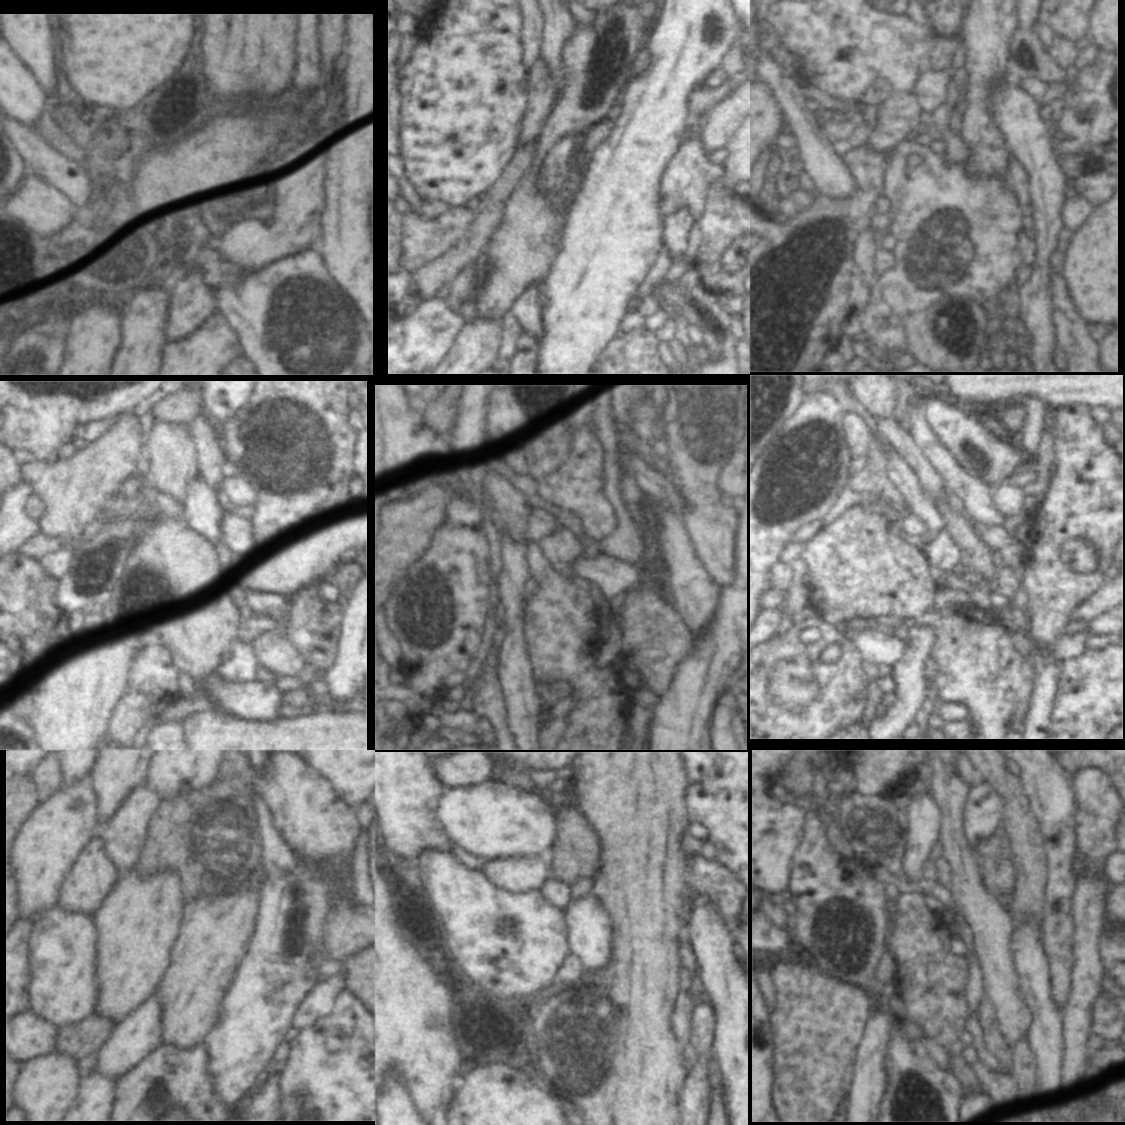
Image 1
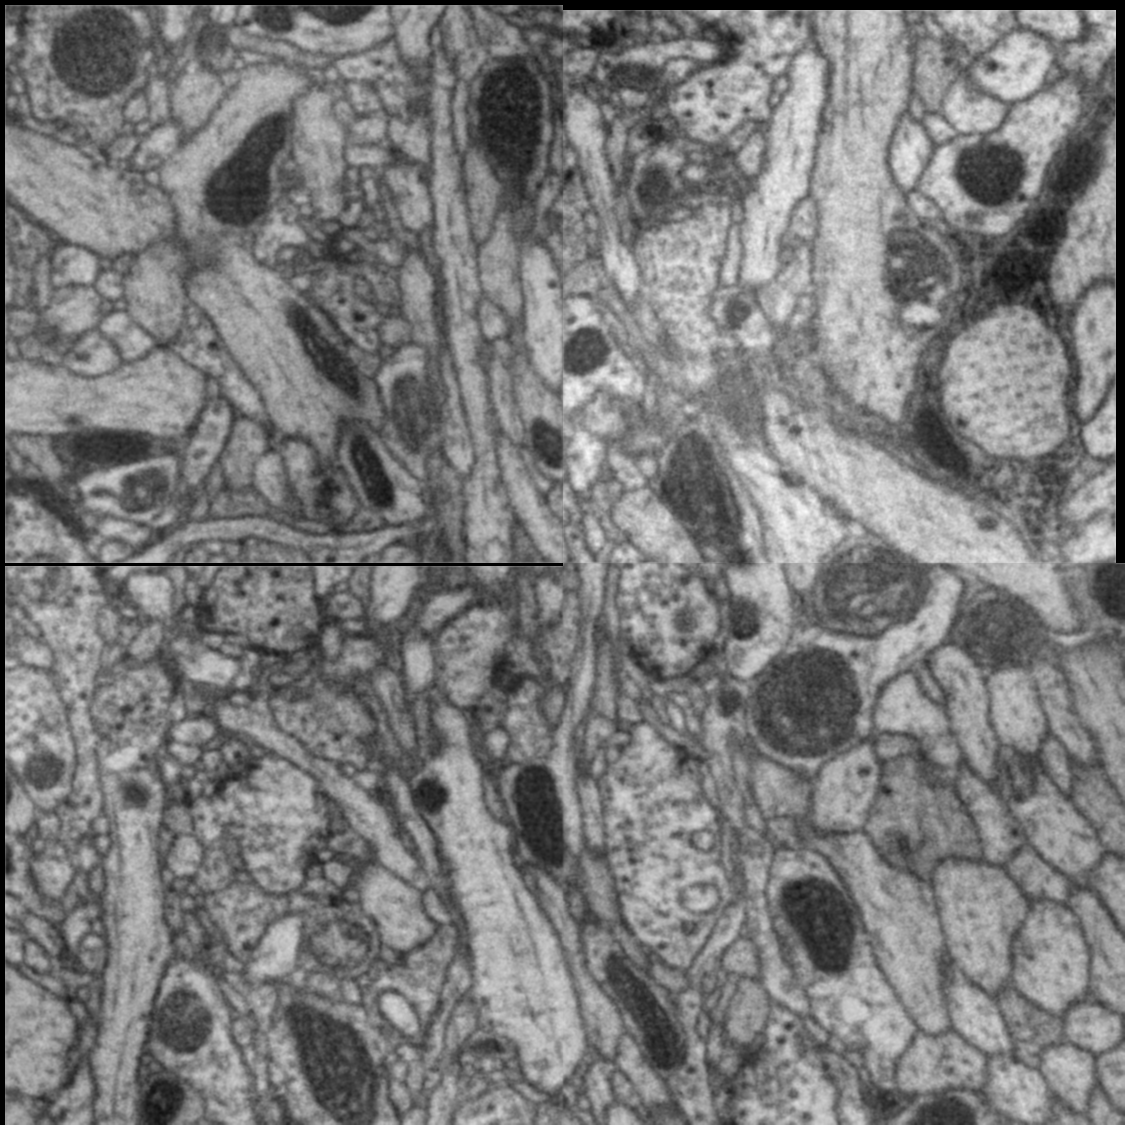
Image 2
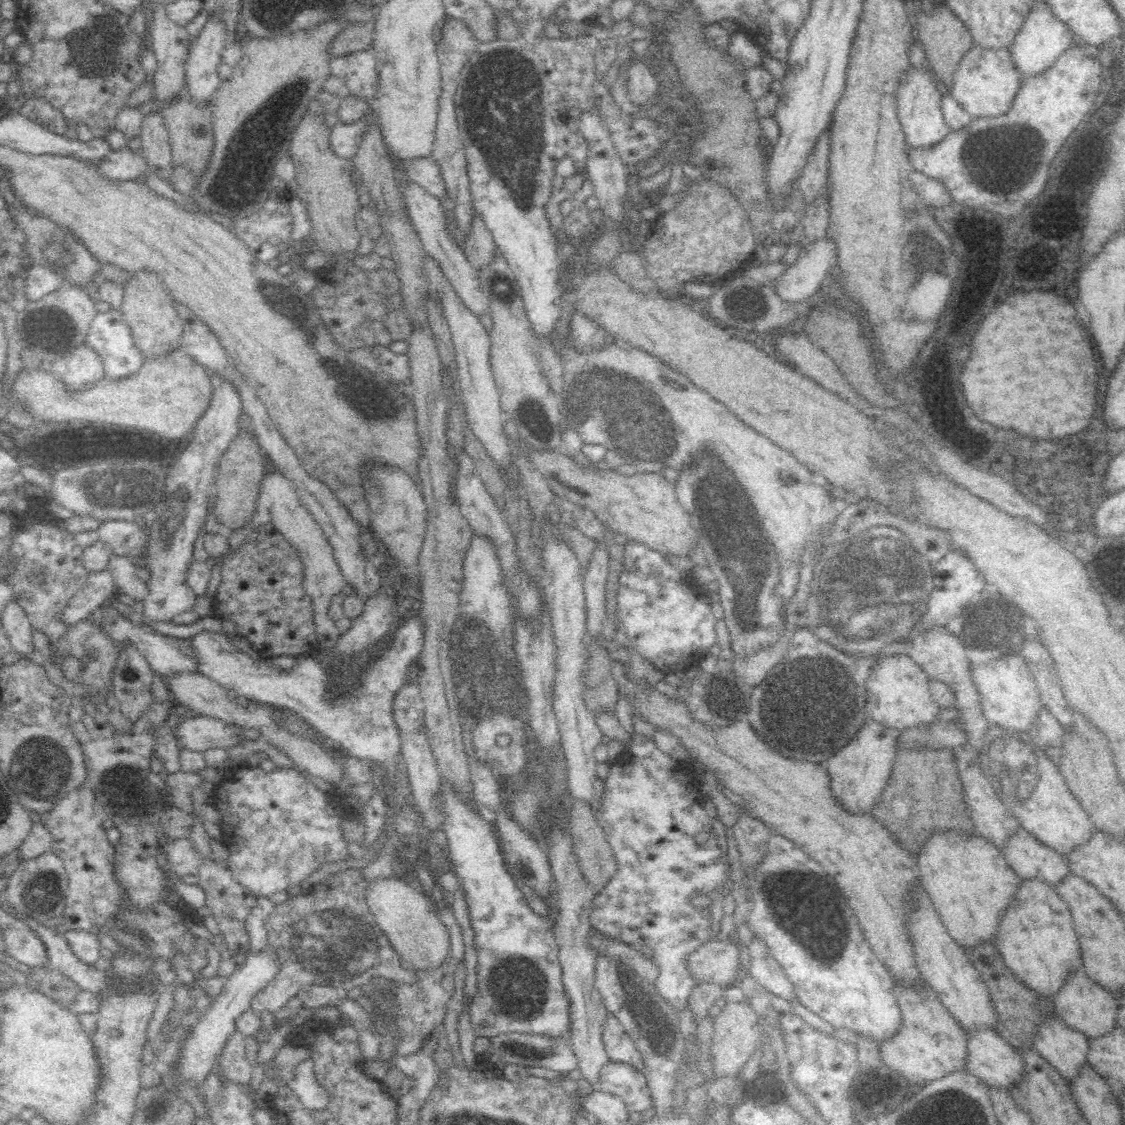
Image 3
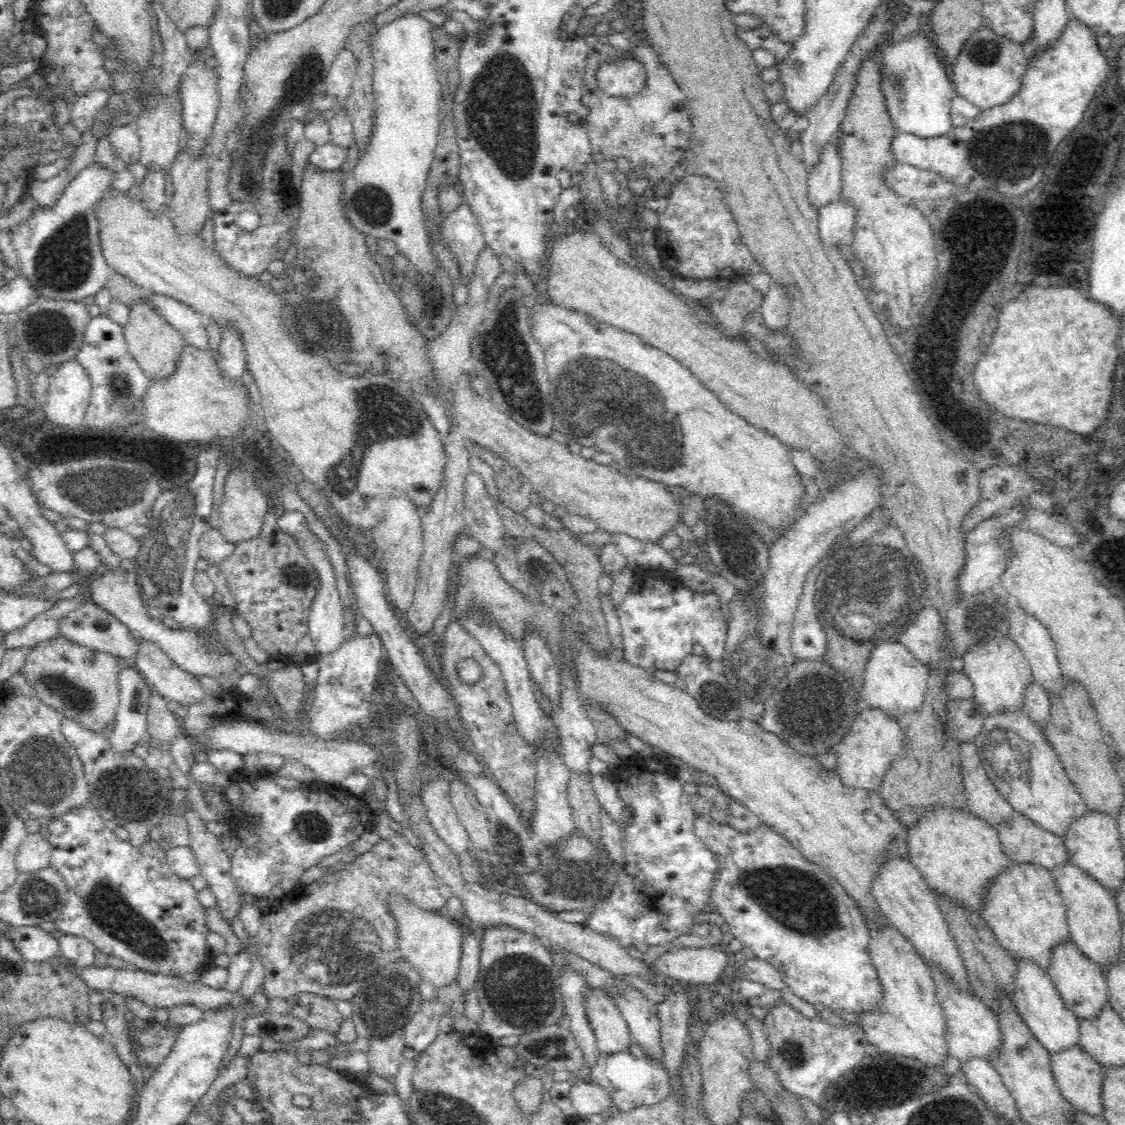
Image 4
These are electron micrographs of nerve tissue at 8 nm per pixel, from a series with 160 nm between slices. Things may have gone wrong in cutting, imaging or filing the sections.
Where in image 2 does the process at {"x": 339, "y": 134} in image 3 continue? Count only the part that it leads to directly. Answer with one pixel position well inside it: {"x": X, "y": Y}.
{"x": 372, "y": 129}

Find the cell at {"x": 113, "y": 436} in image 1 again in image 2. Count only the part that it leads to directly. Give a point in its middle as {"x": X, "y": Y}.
{"x": 319, "y": 139}

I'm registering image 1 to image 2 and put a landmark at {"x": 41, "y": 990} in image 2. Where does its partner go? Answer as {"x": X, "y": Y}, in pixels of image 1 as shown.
{"x": 1079, "y": 231}

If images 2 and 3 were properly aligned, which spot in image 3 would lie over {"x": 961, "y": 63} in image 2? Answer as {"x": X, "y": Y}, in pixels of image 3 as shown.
{"x": 970, "y": 54}

